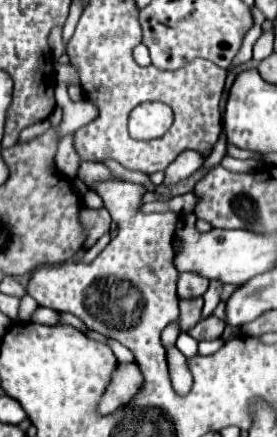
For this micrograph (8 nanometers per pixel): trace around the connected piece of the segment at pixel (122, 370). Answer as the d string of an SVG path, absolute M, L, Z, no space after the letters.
M118 363L112 371L112 379L100 399L98 413L108 415L114 413L118 407L126 405L142 387L142 373L136 363Z

